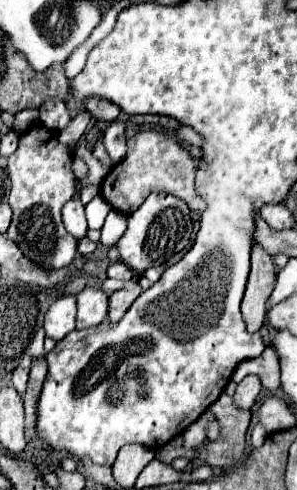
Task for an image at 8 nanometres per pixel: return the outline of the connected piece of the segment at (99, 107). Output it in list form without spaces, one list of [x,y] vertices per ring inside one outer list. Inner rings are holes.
[[[88,99],[84,103],[84,109],[90,111],[92,117],[98,121],[114,121],[120,115],[118,105],[114,105],[112,101],[102,101],[102,99]]]

